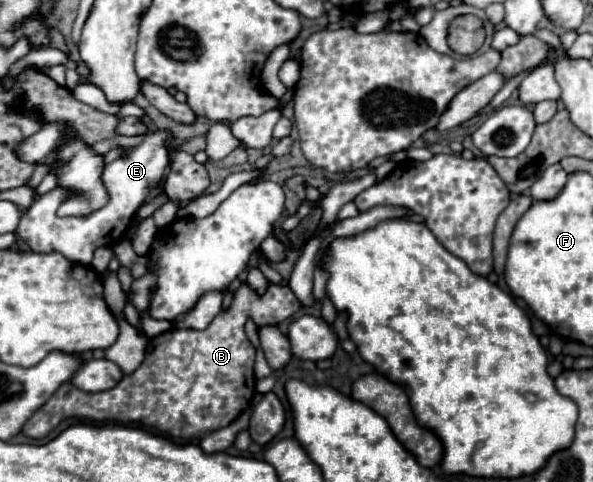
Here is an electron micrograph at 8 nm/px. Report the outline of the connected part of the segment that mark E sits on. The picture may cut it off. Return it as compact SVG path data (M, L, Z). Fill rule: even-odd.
M153 131L145 135L145 139L137 147L123 151L121 157L117 157L113 163L105 167L103 183L109 193L109 203L103 209L93 211L87 217L57 217L55 215L57 207L67 197L67 193L63 189L53 189L45 193L43 197L39 197L37 201L33 201L33 205L23 213L21 223L17 227L17 235L23 241L27 241L27 245L35 253L59 251L73 263L89 267L95 249L111 247L125 239L137 209L145 203L149 193L157 189L161 181L165 179L165 173L171 163L169 161L169 149L171 149L169 137L171 137L171 131Z

